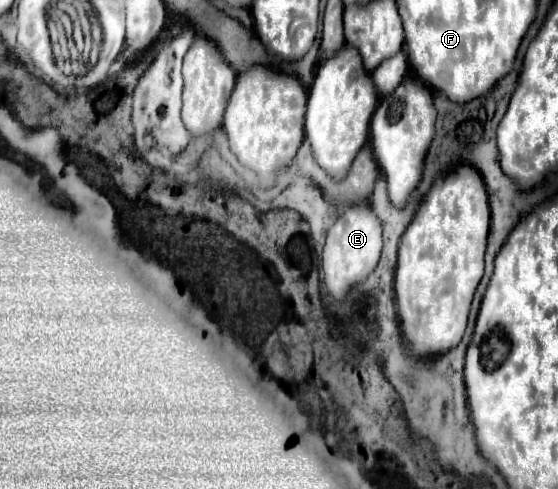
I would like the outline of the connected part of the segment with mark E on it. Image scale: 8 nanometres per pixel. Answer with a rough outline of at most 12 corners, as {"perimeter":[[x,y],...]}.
{"perimeter":[[368,203],[330,227],[324,283],[336,303],[378,265],[382,227]]}

